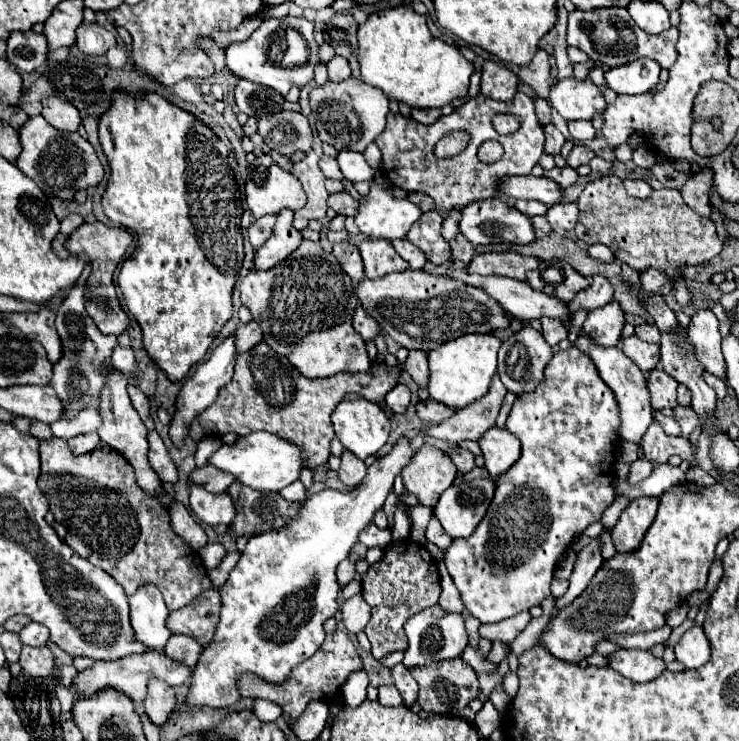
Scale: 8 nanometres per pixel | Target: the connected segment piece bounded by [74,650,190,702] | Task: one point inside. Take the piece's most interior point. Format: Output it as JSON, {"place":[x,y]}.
{"place":[130,674]}

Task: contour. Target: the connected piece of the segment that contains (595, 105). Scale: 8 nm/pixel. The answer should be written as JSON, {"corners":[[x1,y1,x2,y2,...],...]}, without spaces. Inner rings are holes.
{"corners":[[564,78,552,86,550,106,564,120,592,120,594,114,606,108,602,92,592,84,592,80]]}

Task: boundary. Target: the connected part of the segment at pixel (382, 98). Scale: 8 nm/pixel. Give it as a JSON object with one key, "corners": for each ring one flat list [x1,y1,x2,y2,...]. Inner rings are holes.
{"corners":[[348,78,344,82,328,82,322,88,310,92,310,106,316,118,316,130,320,140,332,144,336,150,354,150,364,152,370,142,384,130,388,114,388,96,374,86,368,86,362,80]]}

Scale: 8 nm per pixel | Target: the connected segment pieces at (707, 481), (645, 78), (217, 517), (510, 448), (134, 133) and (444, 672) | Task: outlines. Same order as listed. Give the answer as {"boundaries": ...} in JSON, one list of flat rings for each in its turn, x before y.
{"boundaries":[[[699,466,691,467,686,473,686,479,688,482,692,482,699,486,710,486,716,483,715,478,706,473]],[[646,58,604,72,606,86,616,94,644,94,658,82,658,76,660,64]],[[192,488,190,494,190,508,192,514,206,526,230,526,234,520,234,504,230,496,224,494,210,494,204,488]],[[496,426,490,428,490,432,486,432,478,444,484,456,484,466,492,478,506,472,506,468,510,468,520,454,520,440,508,430]],[[114,92,114,104,110,104,110,108,102,114,102,120,98,122,98,138,102,144,102,150,108,158,110,164,110,180,106,186,106,192,102,196,102,208,104,214,120,226,126,226,126,230,134,232,136,236,136,248,132,254,132,260,126,260,120,268,118,274,118,286,122,290,122,296,128,304,128,310,136,316,142,334,144,334,144,348,150,354,150,358,168,374,168,378,172,382,182,380,188,370,200,362,206,354,206,350,210,348,212,340,220,334,222,326,226,324,226,320,232,316,232,288,236,282,236,276,242,268,242,260,244,260,244,252,242,252,242,230,240,230,240,216,242,216,242,200,240,200,240,190,234,178,234,172,228,164,228,148,226,144,202,122,198,120,194,114,182,110,180,106,168,102,166,98,154,94,154,92,140,92,138,96,134,96,132,92]],[[462,658,454,660,440,660,438,664,426,664,422,668,410,668,410,674,420,686,418,704,428,714,450,714,454,710,464,708,472,698,478,698,478,678,472,666,468,666]]]}

